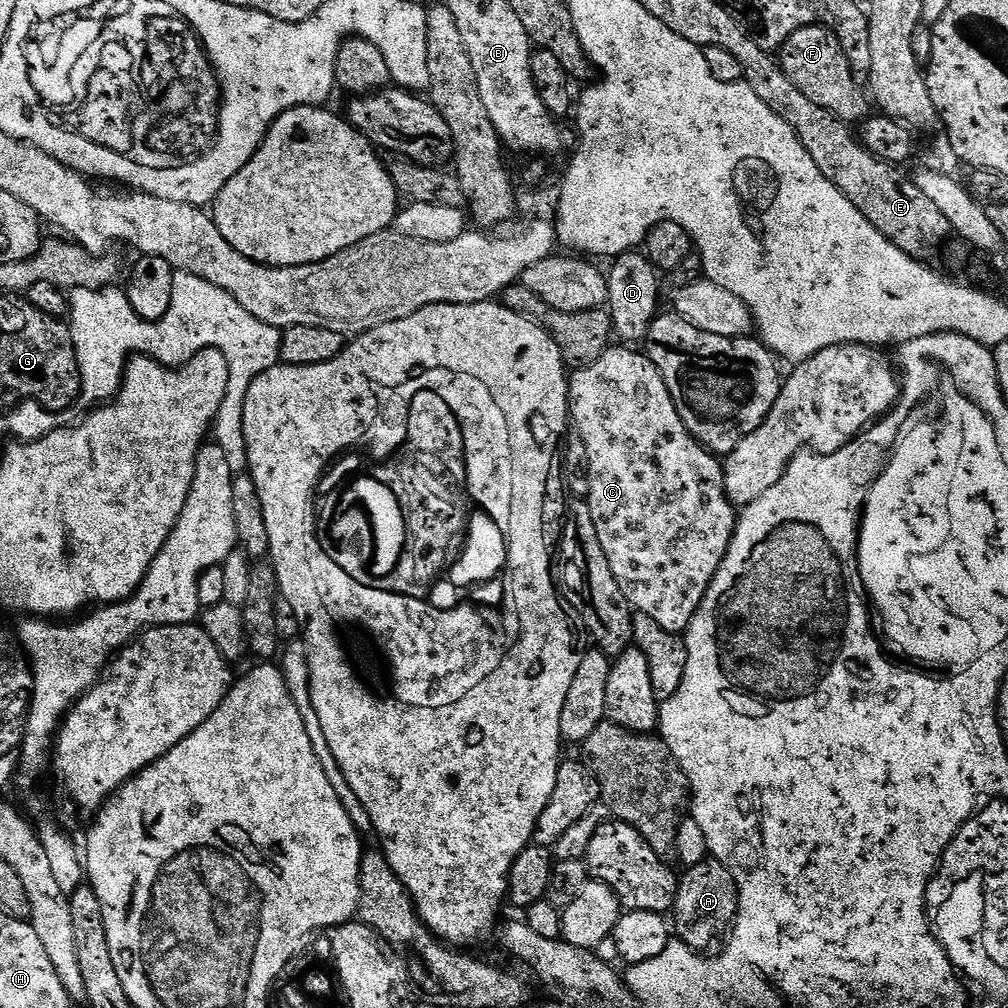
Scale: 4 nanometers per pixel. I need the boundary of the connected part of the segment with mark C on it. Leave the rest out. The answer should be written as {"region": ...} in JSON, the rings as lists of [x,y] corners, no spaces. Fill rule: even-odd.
{"region":[[[609,346],[600,360],[585,368],[575,369],[568,378],[568,415],[571,427],[582,438],[586,445],[588,459],[588,494],[587,502],[590,514],[594,514],[594,526],[598,530],[598,542],[602,542],[602,550],[606,554],[606,562],[610,562],[610,570],[614,570],[614,578],[618,582],[624,599],[632,605],[636,612],[646,614],[658,622],[666,630],[677,634],[688,631],[688,623],[694,618],[706,590],[711,586],[713,578],[718,574],[722,562],[728,553],[732,535],[736,533],[738,519],[737,509],[724,492],[723,463],[707,448],[703,448],[686,430],[682,418],[678,418],[678,410],[672,401],[670,390],[666,390],[666,382],[654,362],[648,360],[643,351],[635,352],[632,346]]]}

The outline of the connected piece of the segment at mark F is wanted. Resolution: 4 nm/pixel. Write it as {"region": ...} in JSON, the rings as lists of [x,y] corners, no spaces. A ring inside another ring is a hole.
{"region":[[[811,24],[794,30],[794,34],[790,34],[790,38],[786,38],[786,42],[778,50],[778,68],[784,73],[785,81],[798,89],[801,97],[811,107],[826,110],[849,126],[859,125],[868,119],[869,93],[860,89],[863,88],[861,81],[852,72],[850,62],[842,50],[842,42],[838,42],[829,28]]]}

